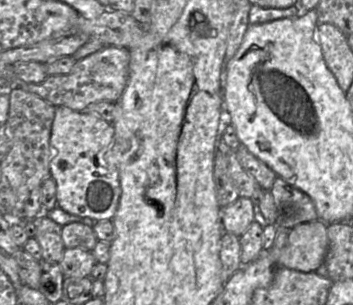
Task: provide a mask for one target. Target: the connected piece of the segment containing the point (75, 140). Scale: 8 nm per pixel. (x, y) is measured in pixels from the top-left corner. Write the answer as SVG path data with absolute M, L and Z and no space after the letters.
M66 106L55 108L50 134L50 175L56 184L58 207L94 221L112 220L121 195L119 172L112 156L113 139L113 124L99 116Z

